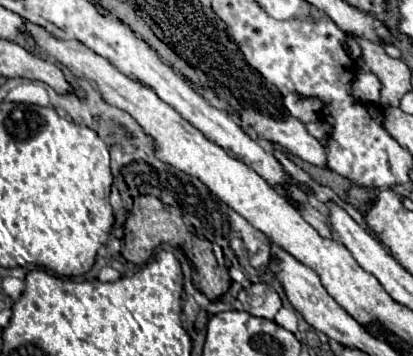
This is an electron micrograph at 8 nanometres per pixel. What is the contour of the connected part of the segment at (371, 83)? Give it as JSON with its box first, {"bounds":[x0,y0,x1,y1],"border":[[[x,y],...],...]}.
{"bounds":[352,72,380,104],"border":[[[358,72],[352,84],[352,96],[362,104],[380,104],[380,80],[372,72]]]}

